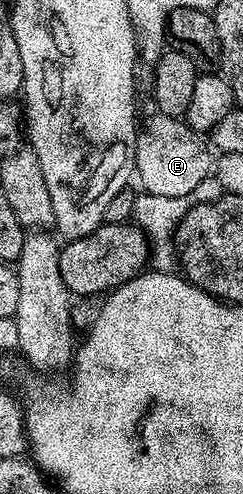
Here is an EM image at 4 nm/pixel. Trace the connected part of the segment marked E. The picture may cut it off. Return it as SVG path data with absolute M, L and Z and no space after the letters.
M152 113L148 120L143 120L136 133L136 170L135 178L145 192L158 197L184 199L191 196L207 175L213 174L214 155L199 134L188 126L183 118L175 115Z

